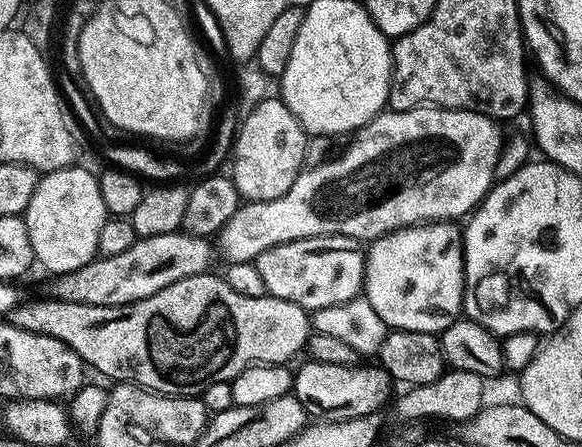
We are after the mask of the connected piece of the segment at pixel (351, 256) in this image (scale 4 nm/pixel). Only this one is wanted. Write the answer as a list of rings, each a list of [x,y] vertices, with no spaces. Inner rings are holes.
[[[310,236],[304,240],[291,240],[265,250],[253,263],[261,270],[261,279],[270,295],[308,310],[349,302],[365,288],[365,252],[360,241],[351,236]]]

